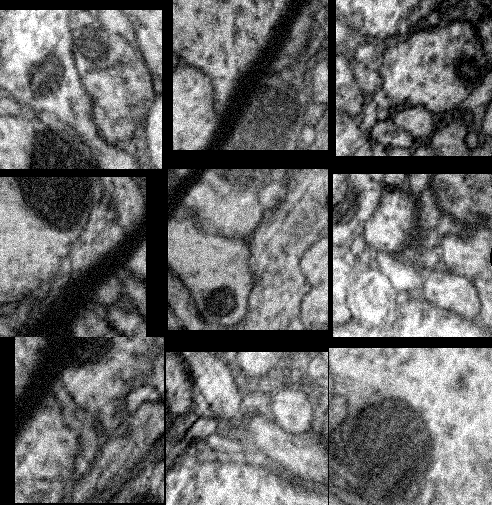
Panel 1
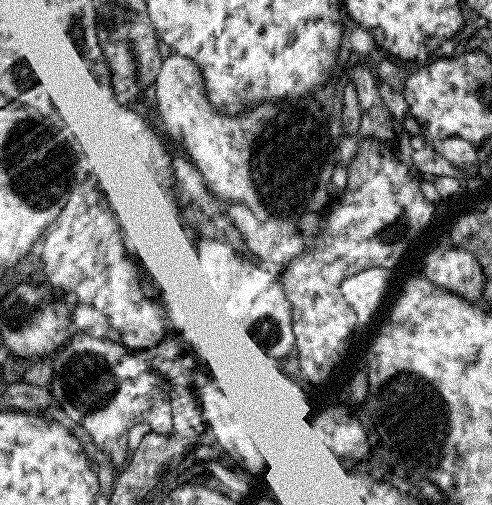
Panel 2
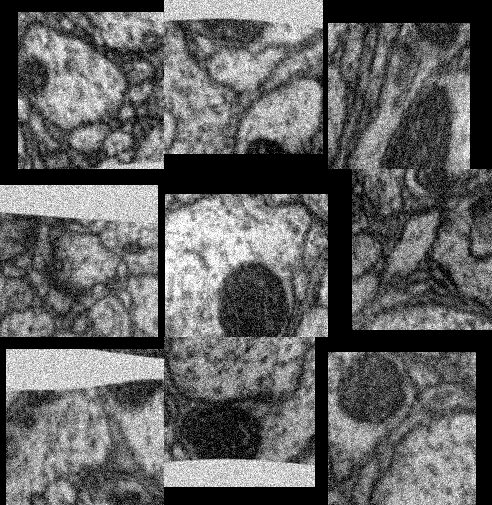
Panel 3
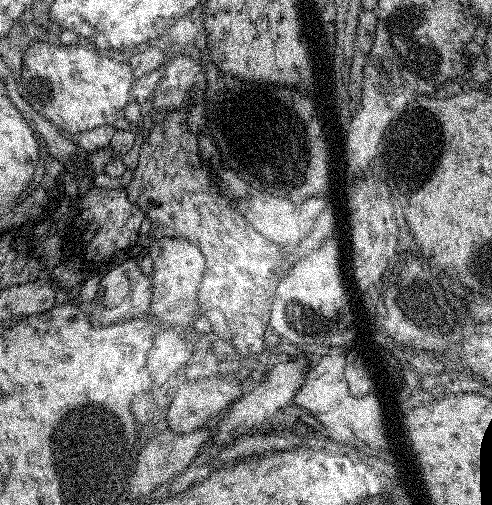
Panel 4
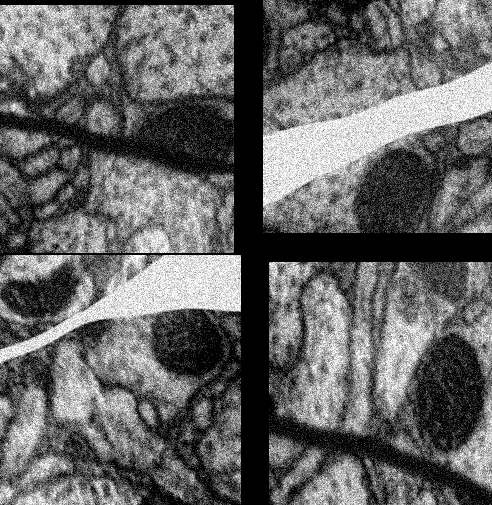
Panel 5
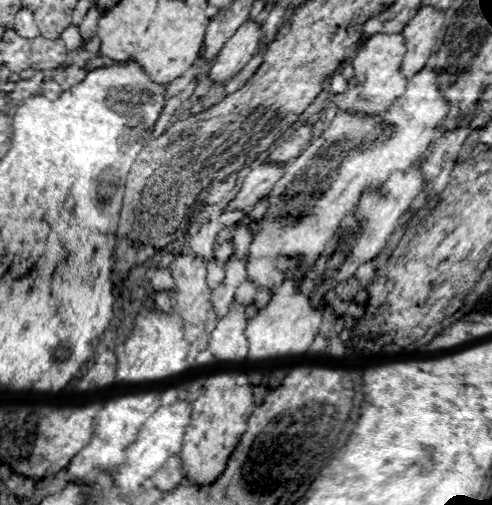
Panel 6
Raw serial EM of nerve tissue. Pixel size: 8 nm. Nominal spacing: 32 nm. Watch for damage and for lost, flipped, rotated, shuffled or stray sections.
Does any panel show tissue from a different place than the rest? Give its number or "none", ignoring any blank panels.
6

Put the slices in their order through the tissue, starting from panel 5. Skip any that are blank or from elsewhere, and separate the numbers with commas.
5, 4, 3, 2, 1

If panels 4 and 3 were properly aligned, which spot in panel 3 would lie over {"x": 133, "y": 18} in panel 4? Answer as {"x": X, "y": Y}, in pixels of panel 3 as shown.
{"x": 126, "y": 25}

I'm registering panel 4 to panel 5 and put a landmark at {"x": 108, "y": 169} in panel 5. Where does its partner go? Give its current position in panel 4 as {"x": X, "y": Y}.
{"x": 157, "y": 169}

